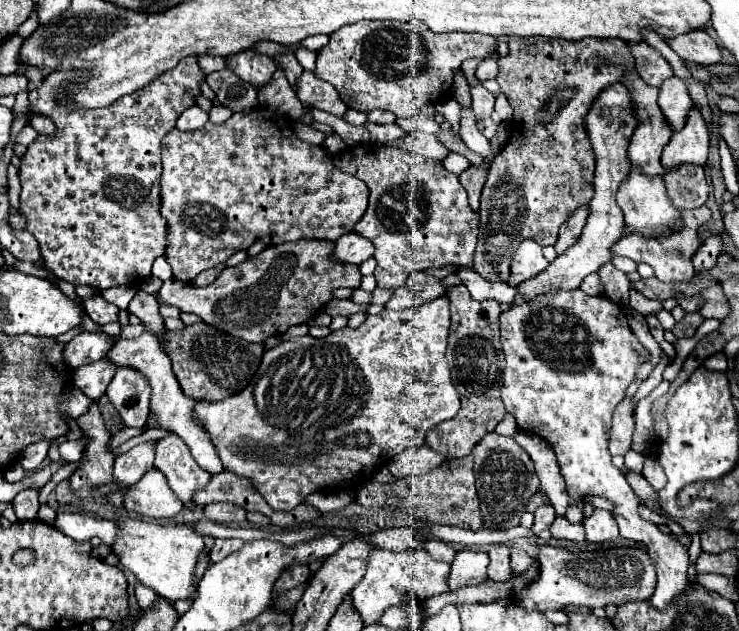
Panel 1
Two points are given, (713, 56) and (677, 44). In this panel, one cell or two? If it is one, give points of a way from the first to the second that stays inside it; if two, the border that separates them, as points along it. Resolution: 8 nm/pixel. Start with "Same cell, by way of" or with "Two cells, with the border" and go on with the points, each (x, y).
Same cell, by way of (701, 56)

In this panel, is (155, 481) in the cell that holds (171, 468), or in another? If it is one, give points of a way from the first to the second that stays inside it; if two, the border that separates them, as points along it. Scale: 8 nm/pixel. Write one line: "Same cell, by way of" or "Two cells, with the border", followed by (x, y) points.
Two cells, with the border (155, 467), (166, 476), (175, 497), (178, 497), (184, 506)

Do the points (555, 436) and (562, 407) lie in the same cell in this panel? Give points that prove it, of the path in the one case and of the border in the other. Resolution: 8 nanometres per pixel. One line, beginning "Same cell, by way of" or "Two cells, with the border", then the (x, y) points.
Same cell, by way of (572, 429)

